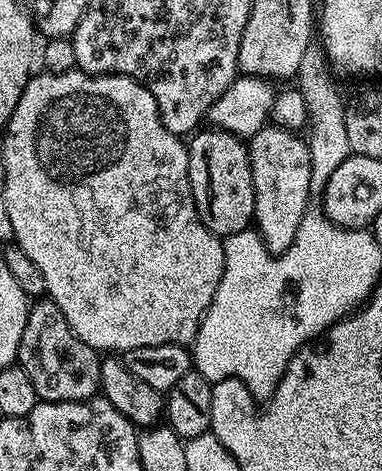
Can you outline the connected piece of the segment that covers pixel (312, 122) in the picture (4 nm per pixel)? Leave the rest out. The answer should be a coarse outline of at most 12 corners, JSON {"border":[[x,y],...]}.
{"border":[[326,62],[295,79],[309,116],[311,189],[353,152],[345,102]]}

